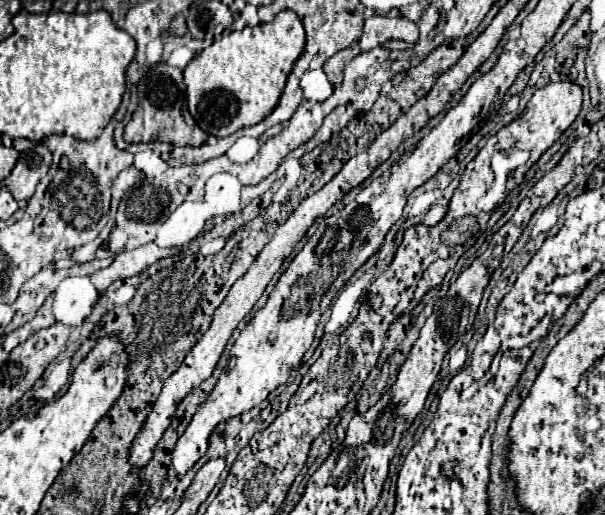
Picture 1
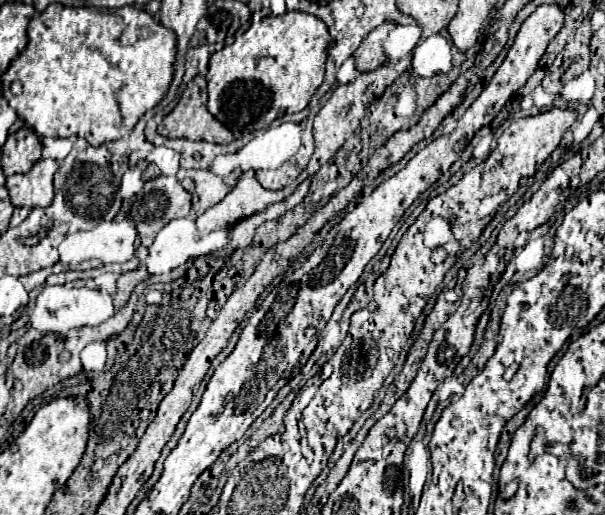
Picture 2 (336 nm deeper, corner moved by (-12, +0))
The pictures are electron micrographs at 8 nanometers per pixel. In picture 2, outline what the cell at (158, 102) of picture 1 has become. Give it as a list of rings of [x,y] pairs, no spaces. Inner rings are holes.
[[[196,76],[192,82],[188,82],[178,106],[160,122],[158,132],[166,138],[230,144],[234,134],[208,112],[206,100],[206,80]]]

